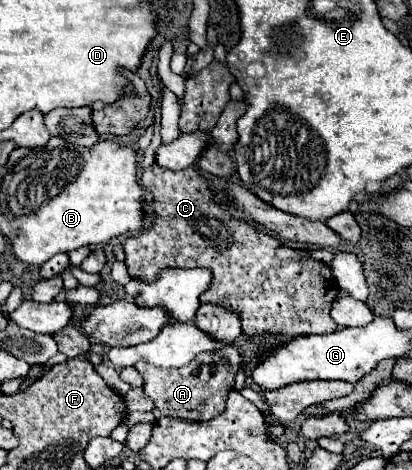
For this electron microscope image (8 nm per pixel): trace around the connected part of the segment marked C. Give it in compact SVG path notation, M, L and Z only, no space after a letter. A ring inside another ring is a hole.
M154 162L142 172L142 184L154 198L154 224L124 242L124 262L132 278L154 280L168 266L210 268L212 284L200 300L238 310L242 330L248 336L264 332L302 336L330 334L336 330L330 308L338 296L338 288L326 264L310 258L280 260L276 256L280 240L244 218L230 214L216 200L214 188L196 168L172 172Z

